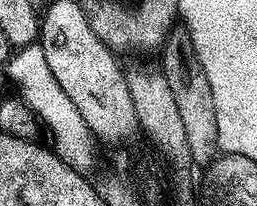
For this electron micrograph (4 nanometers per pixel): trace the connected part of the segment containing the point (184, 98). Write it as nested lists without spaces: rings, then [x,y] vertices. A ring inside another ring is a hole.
[[[185,22],[171,24],[169,35],[164,39],[160,72],[172,89],[176,104],[183,120],[184,133],[187,135],[188,149],[195,166],[204,169],[219,154],[219,128],[216,124],[215,100],[208,77],[200,66],[199,59],[192,47],[191,33]]]

